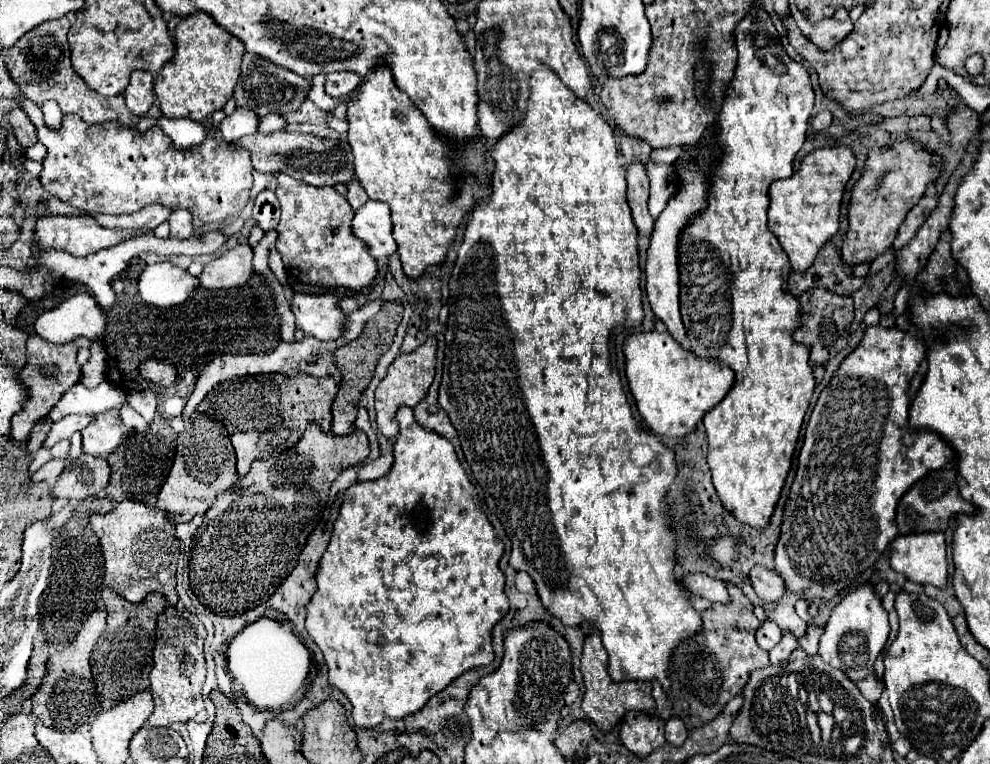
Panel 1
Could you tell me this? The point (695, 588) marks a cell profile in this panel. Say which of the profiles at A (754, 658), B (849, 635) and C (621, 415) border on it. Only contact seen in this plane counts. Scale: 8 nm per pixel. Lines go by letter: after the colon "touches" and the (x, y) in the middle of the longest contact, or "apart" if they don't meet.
A: touches (728, 595)
B: apart
C: touches (685, 587)

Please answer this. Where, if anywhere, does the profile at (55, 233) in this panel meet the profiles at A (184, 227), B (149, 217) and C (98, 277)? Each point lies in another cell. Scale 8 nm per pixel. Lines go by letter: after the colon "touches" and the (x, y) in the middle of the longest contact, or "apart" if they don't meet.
A: apart
B: touches (113, 228)
C: touches (89, 253)

